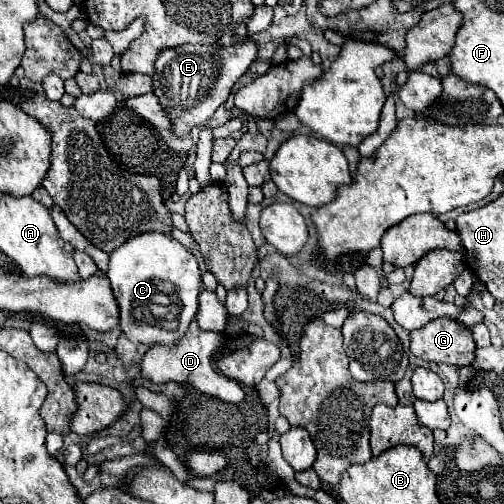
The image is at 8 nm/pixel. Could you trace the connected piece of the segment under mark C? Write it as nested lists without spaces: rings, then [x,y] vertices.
[[[143,233],[137,239],[129,239],[111,253],[107,277],[121,311],[119,329],[131,341],[173,345],[187,331],[203,287],[201,271],[197,259],[171,235]]]

